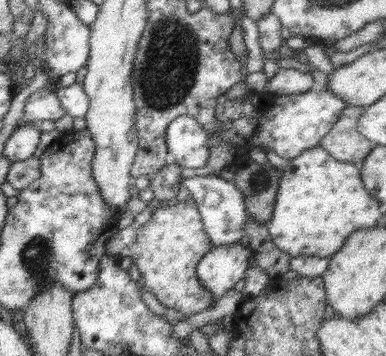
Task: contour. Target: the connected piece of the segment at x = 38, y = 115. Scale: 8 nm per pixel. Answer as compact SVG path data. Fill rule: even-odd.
M48 88L41 89L33 95L29 95L29 99L24 105L23 119L33 123L56 122L66 115L66 111L62 109L60 103L55 92Z

